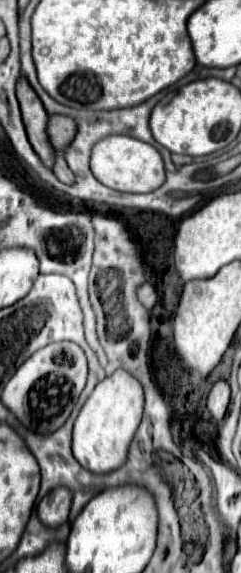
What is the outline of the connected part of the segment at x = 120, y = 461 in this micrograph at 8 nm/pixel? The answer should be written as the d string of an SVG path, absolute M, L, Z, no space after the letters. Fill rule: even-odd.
M115 370L101 380L87 398L73 426L73 454L77 462L95 474L107 474L121 468L127 458L127 448L139 428L143 402L143 386L127 370Z

